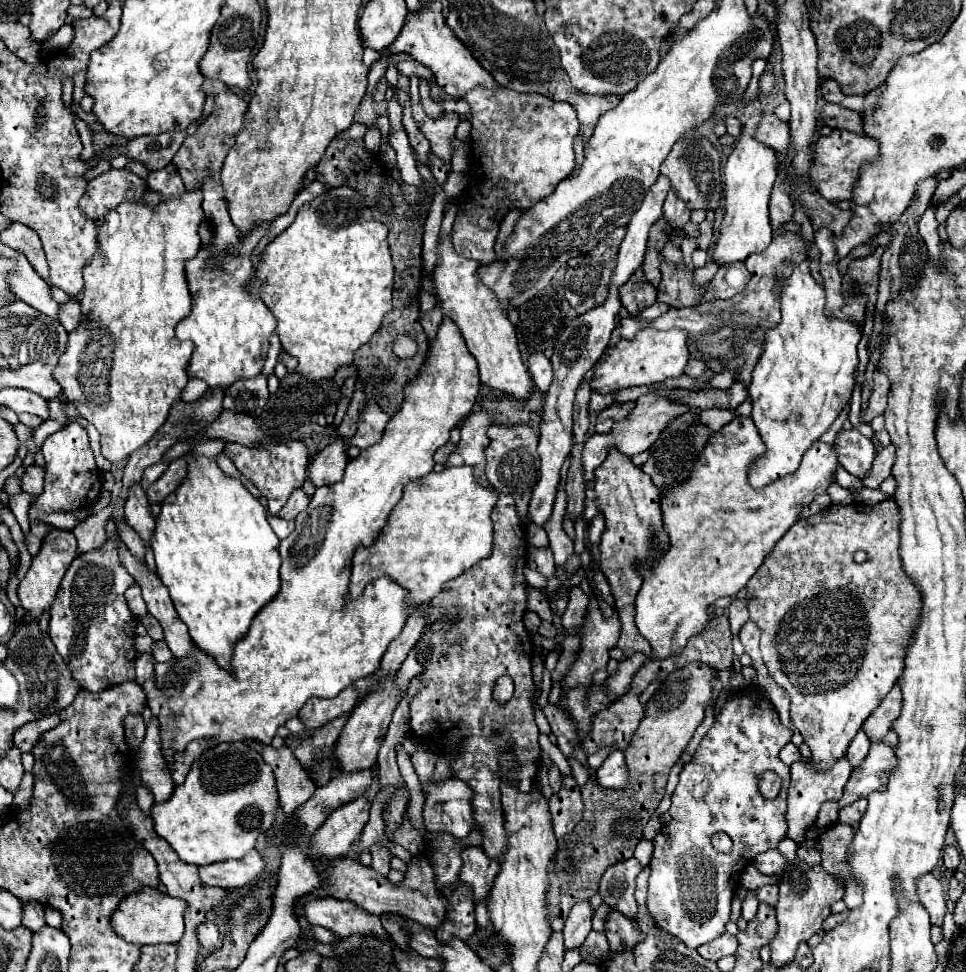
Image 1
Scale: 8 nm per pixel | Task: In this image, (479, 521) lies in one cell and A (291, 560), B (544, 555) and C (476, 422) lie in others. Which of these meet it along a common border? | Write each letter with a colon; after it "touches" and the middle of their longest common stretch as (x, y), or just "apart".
A: touches (375, 542)
B: apart
C: touches (474, 471)

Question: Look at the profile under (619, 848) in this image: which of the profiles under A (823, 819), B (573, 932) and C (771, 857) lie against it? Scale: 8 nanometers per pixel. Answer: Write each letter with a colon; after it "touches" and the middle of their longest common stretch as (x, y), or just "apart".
A: apart
B: touches (570, 909)
C: apart

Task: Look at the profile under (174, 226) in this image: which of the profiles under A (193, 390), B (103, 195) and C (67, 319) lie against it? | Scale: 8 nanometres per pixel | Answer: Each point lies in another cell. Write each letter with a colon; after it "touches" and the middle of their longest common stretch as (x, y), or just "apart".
A: touches (183, 389)
B: touches (116, 207)
C: touches (80, 319)

